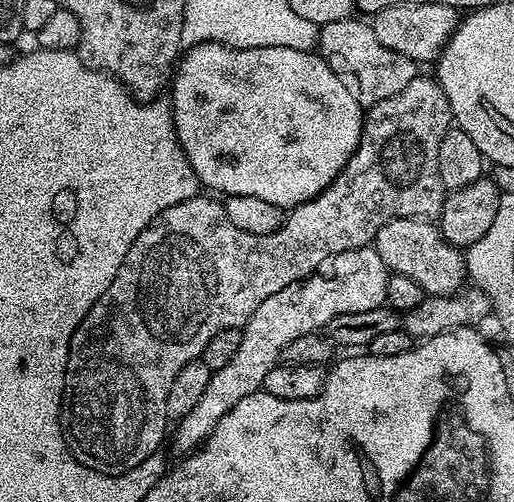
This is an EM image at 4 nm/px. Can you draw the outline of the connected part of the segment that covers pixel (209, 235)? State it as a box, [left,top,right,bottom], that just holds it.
[61,77,453,475]

